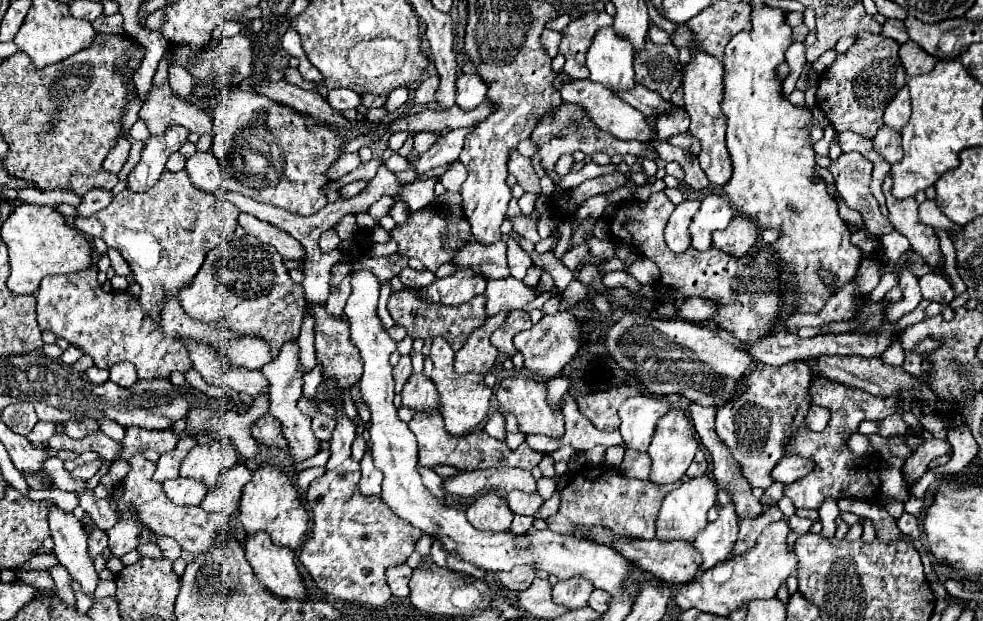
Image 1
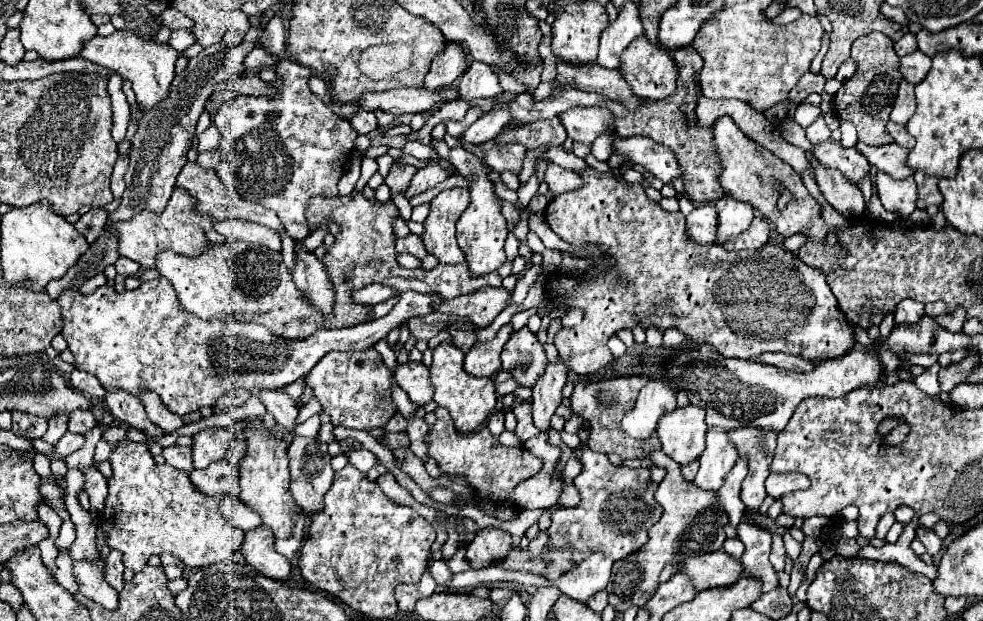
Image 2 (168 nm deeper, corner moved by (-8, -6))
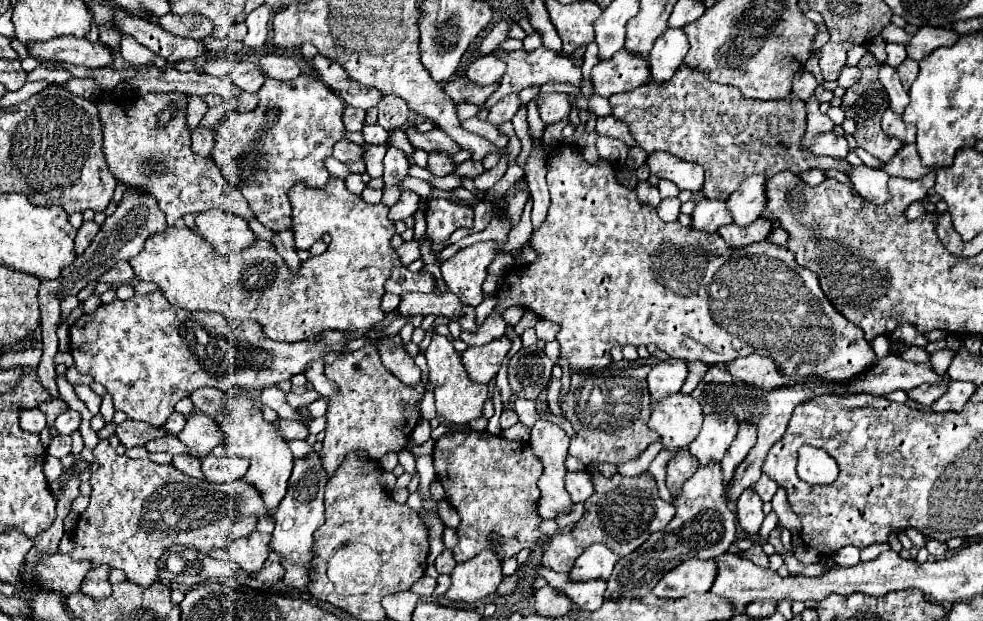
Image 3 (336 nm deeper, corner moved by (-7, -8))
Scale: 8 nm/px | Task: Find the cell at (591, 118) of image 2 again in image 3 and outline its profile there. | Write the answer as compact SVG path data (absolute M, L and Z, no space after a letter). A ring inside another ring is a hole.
M540 93L536 97L540 117L546 125L558 123L564 115L570 113L570 103L566 99L566 93Z

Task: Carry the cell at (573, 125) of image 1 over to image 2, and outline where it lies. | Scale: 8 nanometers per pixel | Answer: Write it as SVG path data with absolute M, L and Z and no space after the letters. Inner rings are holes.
M615 137L613 149L617 155L627 157L633 165L651 171L663 183L669 183L671 179L679 177L679 165L673 157L673 151L661 143L655 143L649 137Z

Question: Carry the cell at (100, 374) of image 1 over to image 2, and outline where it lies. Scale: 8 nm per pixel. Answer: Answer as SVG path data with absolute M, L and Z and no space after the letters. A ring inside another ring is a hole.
M115 389L115 391L107 391L105 395L105 403L109 407L109 411L123 421L125 425L131 425L139 431L145 431L149 435L163 435L161 429L157 429L157 425L153 425L147 417L145 417L145 409L143 405L137 401L135 395L127 393L125 389Z

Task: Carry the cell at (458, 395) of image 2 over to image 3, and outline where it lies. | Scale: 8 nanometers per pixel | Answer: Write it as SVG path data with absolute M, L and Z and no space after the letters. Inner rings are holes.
M434 333L432 343L426 349L426 361L430 369L430 381L436 385L434 397L436 397L436 411L440 417L444 417L452 425L466 425L472 419L478 419L482 415L482 407L488 399L488 387L472 381L462 365L462 355L456 353L450 339L444 335Z

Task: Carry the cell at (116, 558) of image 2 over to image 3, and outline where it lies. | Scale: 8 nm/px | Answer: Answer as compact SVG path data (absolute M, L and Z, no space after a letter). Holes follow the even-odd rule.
M96 567L96 569L88 571L88 575L84 577L84 581L80 585L80 591L96 601L106 599L108 595L112 595L112 585L108 583L108 573L110 573L108 567Z

